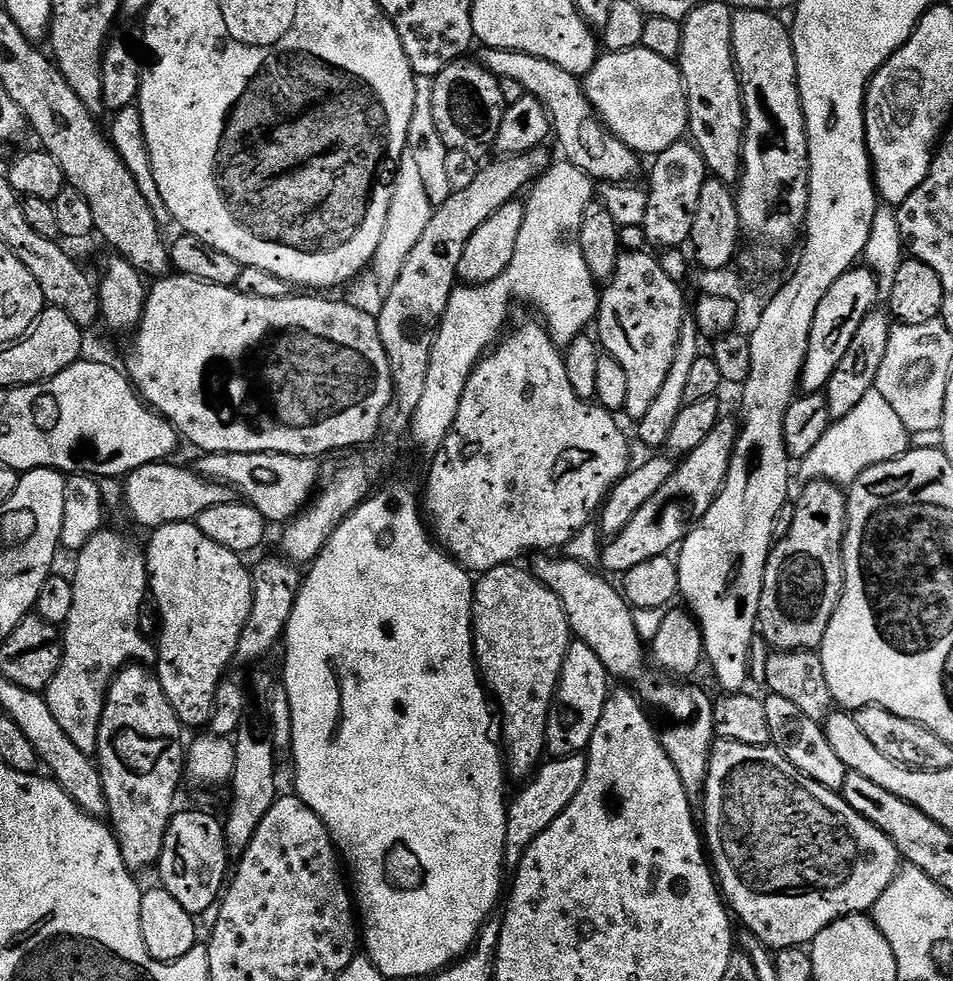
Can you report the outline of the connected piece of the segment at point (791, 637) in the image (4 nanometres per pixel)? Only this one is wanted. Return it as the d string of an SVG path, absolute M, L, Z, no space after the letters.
M809 480L803 485L800 497L794 500L794 523L790 526L790 534L786 538L775 541L772 551L768 554L766 570L764 571L764 585L762 586L762 598L760 599L760 618L758 632L765 642L773 649L782 652L806 652L819 649L826 634L826 626L830 626L830 618L838 606L838 602L844 593L844 531L848 529L848 497L845 489L838 484L832 484L828 480Z

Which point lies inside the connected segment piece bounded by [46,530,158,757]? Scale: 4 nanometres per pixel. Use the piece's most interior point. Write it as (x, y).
(102, 636)

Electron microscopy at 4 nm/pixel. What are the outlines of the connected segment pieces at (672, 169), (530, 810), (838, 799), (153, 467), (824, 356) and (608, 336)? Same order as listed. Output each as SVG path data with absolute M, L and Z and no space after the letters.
M681 142L662 150L651 161L652 173L648 176L648 201L646 218L642 233L652 244L660 248L680 248L692 238L694 214L698 214L698 198L702 195L702 186L710 178L710 173L702 154L691 142Z
M584 752L574 753L572 756L548 758L536 769L528 784L516 797L507 801L508 817L506 818L506 846L504 847L504 863L509 869L516 869L522 862L526 850L554 823L554 818L574 802L578 790L582 790L582 782L586 782L586 766L588 757Z
M717 739L712 746L710 764L704 783L704 802L702 805L702 836L706 841L706 852L710 857L710 863L714 869L714 875L718 881L718 887L726 901L727 907L745 924L747 931L755 936L765 948L779 950L782 948L799 948L811 945L812 940L826 930L836 920L844 916L871 913L872 907L882 898L886 886L894 882L896 873L902 867L902 857L894 842L878 826L874 826L858 810L854 810L844 801L839 792L831 792L826 786L806 778L806 774L799 772L793 764L785 758L775 746L746 746L742 742L730 742Z
M172 463L147 464L128 473L123 481L126 511L142 527L155 530L167 524L187 524L198 519L202 510L210 510L210 506L237 503L238 494L233 488L215 484L191 467L183 468L180 464Z
M867 266L851 268L834 286L826 298L818 305L818 314L814 314L814 326L810 326L810 346L806 350L806 362L800 375L800 388L808 394L820 394L825 391L834 378L834 370L838 370L838 362L850 350L850 342L854 339L858 326L862 326L862 318L877 307L879 299L879 282L877 275Z
M621 251L614 274L600 292L600 310L596 313L594 328L600 331L598 340L603 351L618 358L622 370L626 370L626 406L622 412L632 422L639 422L646 410L650 410L654 398L658 398L658 390L662 390L666 382L666 374L670 374L670 365L673 364L674 354L678 350L678 338L685 315L684 292L676 285L675 278L650 253Z

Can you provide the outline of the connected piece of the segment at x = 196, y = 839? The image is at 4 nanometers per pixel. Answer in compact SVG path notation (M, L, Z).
M177 811L162 846L158 865L159 883L167 892L174 894L174 898L178 898L182 910L199 914L207 908L215 909L230 872L228 856L230 857L230 849L224 841L224 825L219 819L215 820L208 812Z

